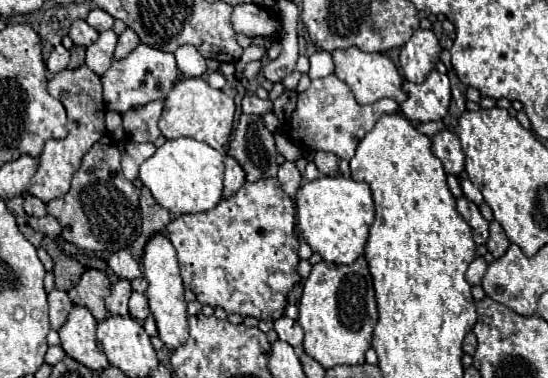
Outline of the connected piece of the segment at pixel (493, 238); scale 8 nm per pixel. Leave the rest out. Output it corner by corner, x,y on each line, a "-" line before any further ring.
491,221
489,231
491,231
491,235
489,235
489,241
487,241
487,249
489,249
489,253
491,253
495,259
499,259
499,257
509,249
511,243
509,243
507,235
503,233
503,229
501,229
501,225
499,225
497,221

